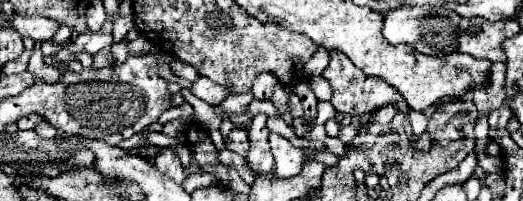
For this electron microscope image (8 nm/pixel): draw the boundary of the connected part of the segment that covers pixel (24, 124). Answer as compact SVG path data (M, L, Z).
M28 114L28 116L20 118L16 124L18 124L20 130L32 130L36 124L42 124L42 122L44 122L42 116L38 116L38 114Z

